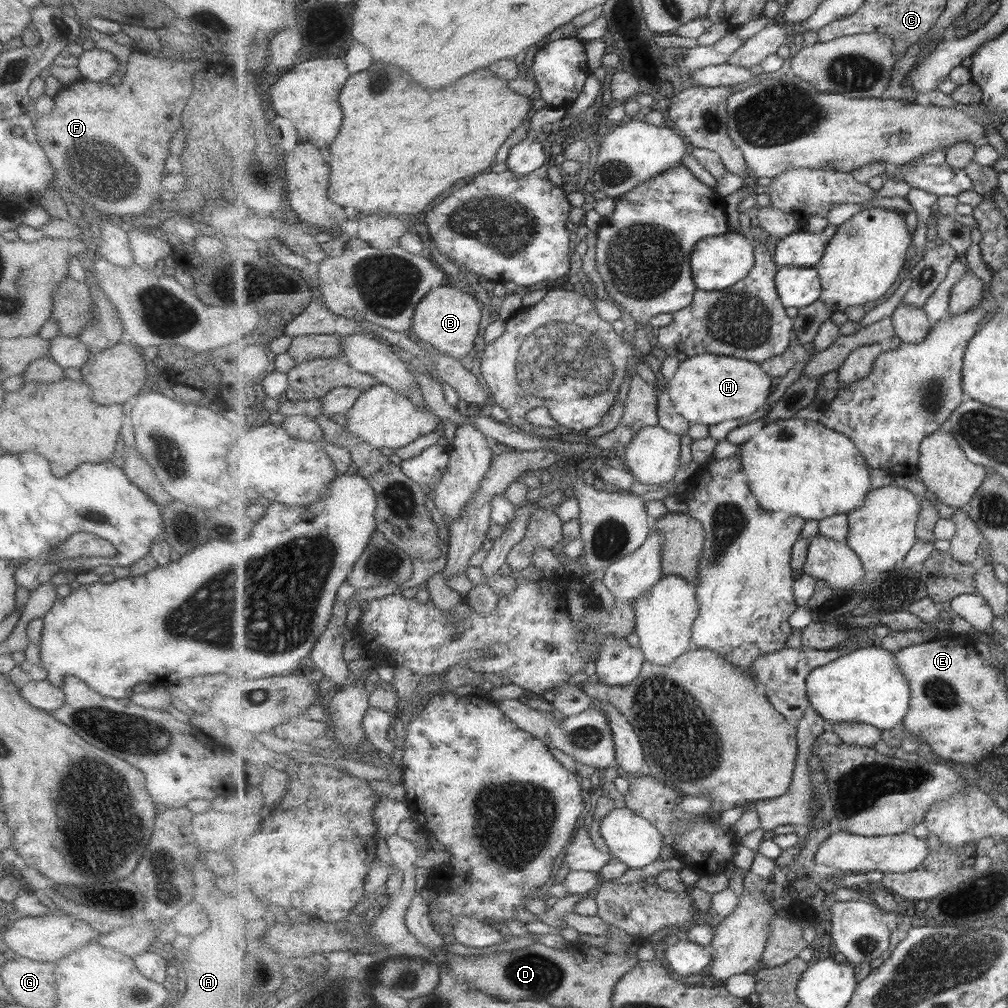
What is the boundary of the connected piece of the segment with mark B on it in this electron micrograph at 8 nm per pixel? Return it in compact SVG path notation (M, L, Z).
M454 281L435 288L421 300L416 308L412 329L414 337L424 345L449 356L468 360L474 351L477 336L481 334L481 320L487 313L482 310L473 292L463 292L457 284L460 283Z

